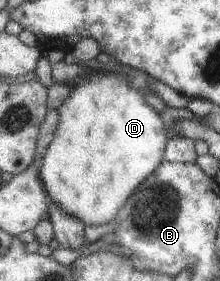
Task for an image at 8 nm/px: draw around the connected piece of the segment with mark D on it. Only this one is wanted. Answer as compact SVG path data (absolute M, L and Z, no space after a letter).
M112 72L84 73L78 82L68 84L70 94L57 108L58 124L38 164L40 184L47 200L62 212L78 218L84 226L110 222L136 186L140 186L161 163L168 140L159 112L144 102L144 91L130 86L125 75Z

